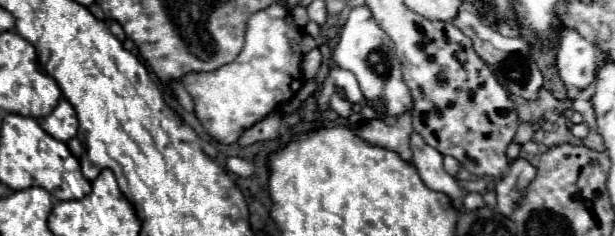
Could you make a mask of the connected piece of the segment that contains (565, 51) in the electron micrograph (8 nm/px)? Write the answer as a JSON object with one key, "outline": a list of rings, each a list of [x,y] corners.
{"outline":[[[562,28],[556,48],[556,68],[566,86],[576,86],[578,90],[588,88],[594,80],[596,46],[580,36],[574,28]]]}

